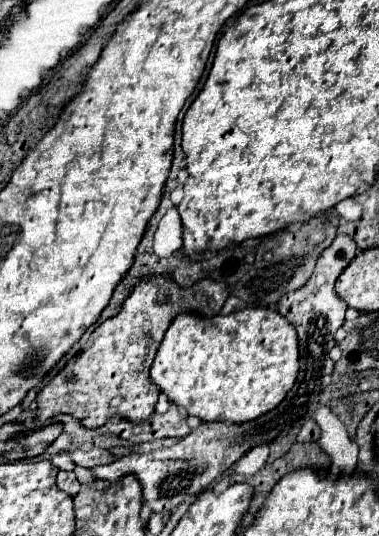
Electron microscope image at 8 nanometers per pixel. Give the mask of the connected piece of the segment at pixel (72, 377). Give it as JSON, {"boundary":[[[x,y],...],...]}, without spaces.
{"boundary":[[[151,276],[151,278],[141,278],[141,282],[133,288],[131,296],[125,300],[125,306],[121,306],[121,312],[109,320],[105,320],[91,336],[93,342],[87,350],[77,354],[67,362],[67,366],[37,394],[37,420],[45,422],[53,418],[55,414],[71,414],[73,418],[81,420],[85,428],[99,428],[103,426],[109,418],[125,418],[135,424],[145,422],[157,404],[159,388],[151,382],[149,370],[155,358],[155,352],[169,328],[169,324],[175,320],[175,316],[191,312],[199,316],[217,316],[221,306],[225,304],[229,296],[229,288],[225,284],[215,284],[211,278],[203,278],[195,282],[191,288],[179,288],[171,278],[165,276]]]}

